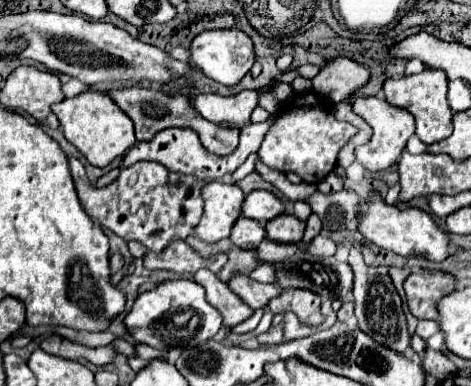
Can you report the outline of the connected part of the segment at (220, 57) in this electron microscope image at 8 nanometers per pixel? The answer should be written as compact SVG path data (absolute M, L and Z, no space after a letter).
M217 29L217 31L203 31L199 33L191 47L191 63L195 63L207 77L223 85L239 83L251 69L255 61L253 41L241 29Z

